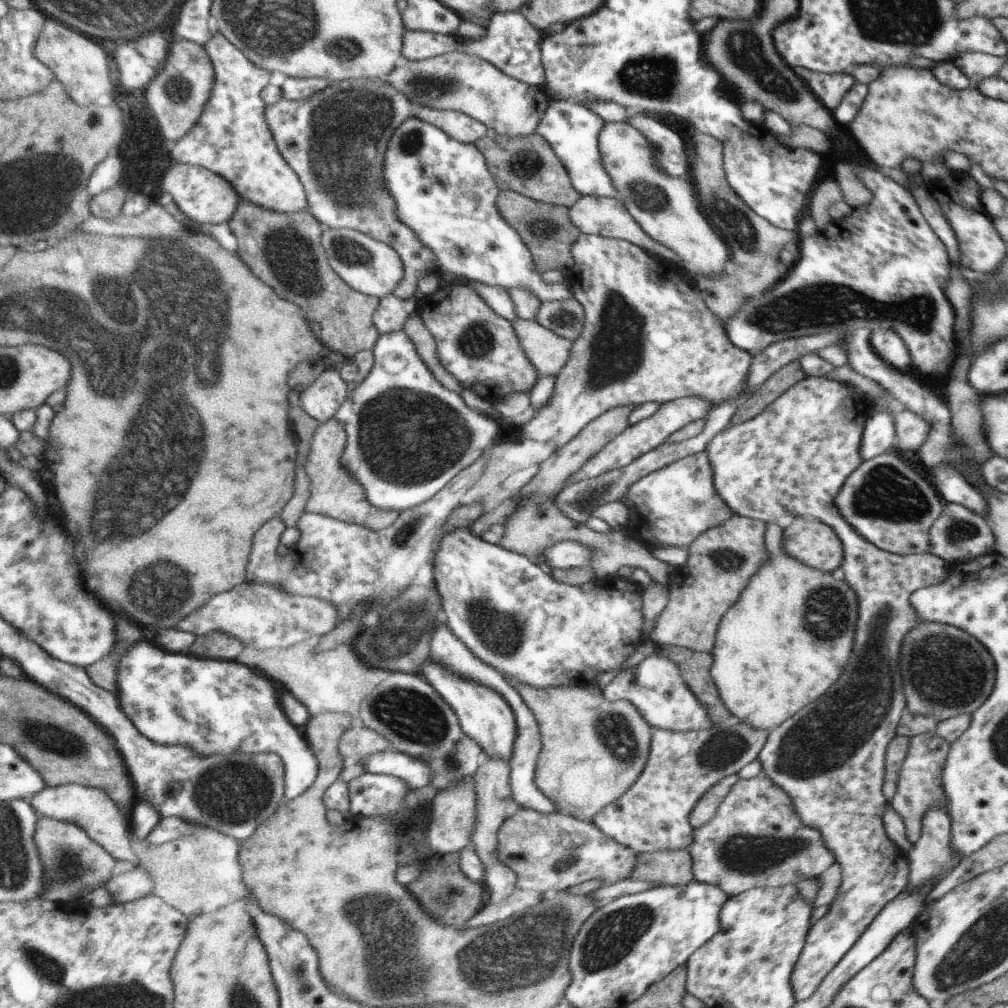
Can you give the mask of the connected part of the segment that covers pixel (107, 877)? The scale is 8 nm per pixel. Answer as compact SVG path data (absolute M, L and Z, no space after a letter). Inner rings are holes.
M39 814L39 816L40 824L38 824L36 834L38 834L38 844L40 844L42 850L42 858L46 862L46 878L50 880L45 899L66 905L74 898L85 896L87 894L86 890L88 890L88 893L90 893L90 890L96 891L98 886L106 885L106 882L110 883L115 879L116 868L114 866L116 866L117 859L100 842L97 842L88 831L72 822L64 822L64 820L58 820L58 818L48 818L48 816L42 814Z

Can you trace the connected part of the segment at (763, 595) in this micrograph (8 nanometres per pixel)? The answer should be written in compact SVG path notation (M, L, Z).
M779 521L777 523L768 524L765 533L766 556L768 560L761 565L761 569L754 574L754 582L750 582L750 586L746 586L746 594L742 594L742 602L738 602L738 606L734 606L734 610L730 610L730 614L726 614L726 622L722 622L722 630L718 632L718 650L713 650L713 678L716 680L717 687L721 692L721 698L725 702L725 706L729 708L731 715L738 717L741 722L748 723L749 726L757 729L769 731L777 729L782 722L786 722L790 716L808 706L810 702L814 702L816 698L820 698L840 676L842 668L846 666L850 652L852 652L852 638L854 638L854 628L856 628L856 612L858 612L858 604L856 604L856 591L848 582L834 580L828 571L819 570L817 567L806 566L802 564L802 560L798 560L794 556L788 554L788 550L784 548L785 541L785 523Z

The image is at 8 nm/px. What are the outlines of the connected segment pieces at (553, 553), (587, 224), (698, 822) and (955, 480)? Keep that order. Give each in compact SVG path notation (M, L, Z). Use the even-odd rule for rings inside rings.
M569 538L567 541L558 542L558 545L550 546L550 549L544 550L539 556L546 557L546 569L552 572L582 568L590 562L592 552L584 544L572 542Z
M581 196L581 200L569 208L569 218L574 226L582 230L583 234L612 236L614 238L625 239L638 247L645 247L646 252L652 252L653 256L661 258L663 261L670 262L672 252L666 250L666 246L660 246L660 242L652 240L650 236L634 221L628 210L617 198Z
M731 775L725 780L718 782L713 789L701 798L697 803L697 807L690 814L689 822L692 824L693 829L701 829L702 826L713 821L714 814L721 807L721 803L729 796L730 790L740 781L737 775Z
M938 468L934 470L934 478L936 478L934 486L947 503L970 506L970 510L974 510L976 514L986 516L988 512L986 500L954 468Z

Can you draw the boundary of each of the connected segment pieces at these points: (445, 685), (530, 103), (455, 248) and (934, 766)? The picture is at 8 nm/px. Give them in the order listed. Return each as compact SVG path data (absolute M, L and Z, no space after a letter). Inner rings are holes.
M432 657L424 662L420 674L452 708L462 732L482 748L482 755L494 758L494 760L498 758L498 760L510 762L513 756L513 744L517 736L516 720L514 712L496 690L490 690L490 686L482 686L478 682L452 674L450 670L446 670L446 666L440 666L438 662L434 662Z
M456 50L419 61L403 60L386 78L386 82L417 105L462 112L486 122L486 126L507 138L535 133L550 106L550 100L541 87L510 78L494 64Z
M419 119L398 126L382 166L382 186L394 198L394 216L432 250L438 272L502 290L526 288L540 302L573 297L566 282L546 282L538 271L533 252L501 214L496 181L474 143L460 142L441 127Z
M935 732L918 734L909 739L910 744L908 744L906 759L902 764L897 795L890 804L893 806L894 812L904 820L906 840L914 845L921 839L924 831L924 817L931 809L940 807L946 811L948 817L950 816L943 779L944 767L948 761L951 745Z

